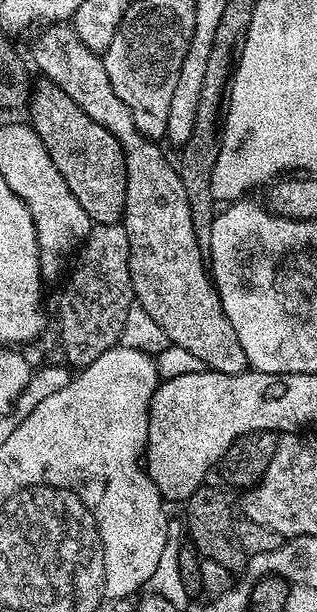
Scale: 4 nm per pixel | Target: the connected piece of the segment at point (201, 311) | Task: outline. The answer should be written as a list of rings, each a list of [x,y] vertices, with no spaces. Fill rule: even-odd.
[[[68,22],[55,23],[52,26],[46,26],[44,29],[38,30],[36,33],[37,40],[33,43],[33,63],[45,72],[46,78],[52,83],[59,85],[59,89],[63,89],[63,93],[67,93],[67,97],[71,97],[71,101],[75,101],[75,105],[79,105],[79,109],[83,109],[83,113],[87,113],[87,117],[91,117],[91,121],[99,121],[99,125],[103,125],[103,129],[107,129],[107,133],[111,133],[111,137],[115,137],[115,141],[119,141],[119,145],[123,149],[123,157],[127,165],[127,193],[125,194],[125,214],[123,216],[123,226],[127,233],[127,241],[129,242],[129,272],[131,273],[131,285],[133,286],[133,298],[135,303],[142,306],[143,309],[150,314],[151,320],[163,329],[168,342],[179,350],[186,351],[193,359],[198,359],[198,364],[204,365],[208,370],[218,371],[219,373],[231,373],[238,375],[243,373],[249,367],[247,361],[247,353],[243,353],[243,345],[239,345],[239,333],[235,333],[235,329],[231,326],[231,321],[227,321],[227,313],[221,304],[221,297],[217,294],[217,288],[213,286],[210,272],[207,270],[207,261],[203,256],[203,248],[199,245],[195,237],[195,229],[191,229],[191,211],[187,205],[187,193],[183,189],[183,181],[179,177],[176,166],[167,156],[161,152],[162,144],[160,142],[143,137],[143,133],[139,133],[139,129],[135,129],[135,117],[131,117],[131,109],[127,109],[127,105],[123,105],[123,101],[119,101],[119,97],[115,97],[115,89],[111,89],[111,81],[107,77],[107,69],[105,68],[104,58],[98,52],[87,49],[87,45],[83,45],[83,41],[79,41],[79,37],[73,31],[72,26]]]

